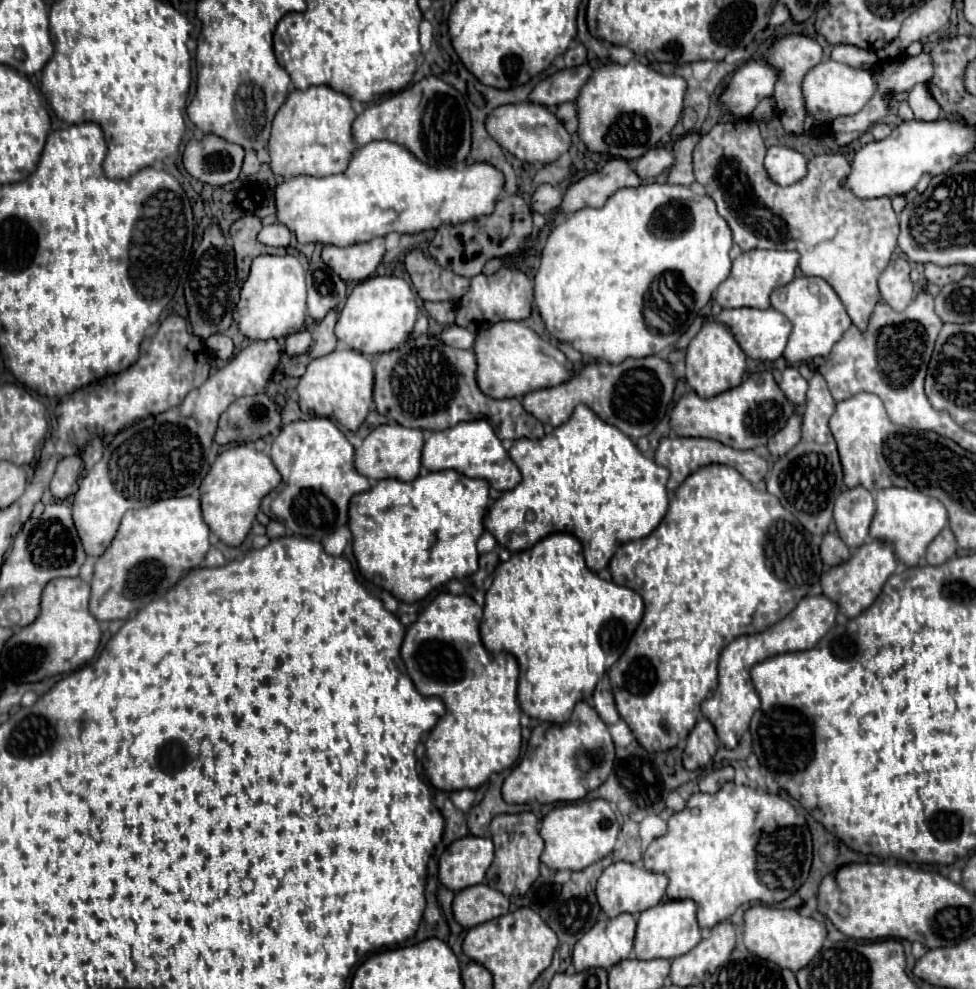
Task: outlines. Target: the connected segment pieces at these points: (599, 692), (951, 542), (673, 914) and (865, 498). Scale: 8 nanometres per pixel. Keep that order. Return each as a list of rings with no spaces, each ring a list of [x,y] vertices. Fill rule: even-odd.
[[[606,676],[596,686],[596,692],[594,692],[594,708],[596,708],[596,712],[600,714],[600,718],[608,726],[610,724],[616,724],[620,720],[620,714],[616,710],[614,696],[612,696],[612,690],[610,690],[610,684]]]
[[[944,528],[934,540],[932,544],[928,546],[928,552],[926,552],[926,560],[928,564],[932,566],[938,566],[938,564],[944,564],[948,558],[952,558],[956,554],[956,536],[952,534],[950,528]]]
[[[666,900],[640,914],[636,940],[634,940],[634,952],[638,960],[676,958],[690,952],[700,940],[702,936],[700,936],[700,926],[696,920],[696,904],[692,900]]]
[[[862,486],[844,490],[834,504],[834,522],[840,538],[850,546],[858,548],[868,540],[870,522],[874,518],[874,496]]]

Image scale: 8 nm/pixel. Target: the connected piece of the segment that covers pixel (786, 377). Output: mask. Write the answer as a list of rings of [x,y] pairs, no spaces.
[[[788,366],[782,372],[782,382],[780,382],[780,390],[784,390],[784,396],[798,408],[802,410],[806,404],[806,390],[808,390],[808,382],[800,376],[800,372],[792,366]]]

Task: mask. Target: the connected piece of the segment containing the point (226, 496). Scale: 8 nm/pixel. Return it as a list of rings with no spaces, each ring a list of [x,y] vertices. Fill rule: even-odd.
[[[234,446],[224,450],[210,472],[206,474],[200,494],[202,494],[202,516],[210,530],[228,546],[240,546],[256,520],[256,512],[266,494],[270,494],[280,484],[280,472],[272,464],[270,456],[258,452],[252,446]]]

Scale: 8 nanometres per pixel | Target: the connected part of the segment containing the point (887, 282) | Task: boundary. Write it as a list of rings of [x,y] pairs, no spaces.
[[[898,258],[890,262],[886,272],[878,280],[882,300],[894,310],[906,310],[914,298],[914,284],[910,280],[910,262]]]

